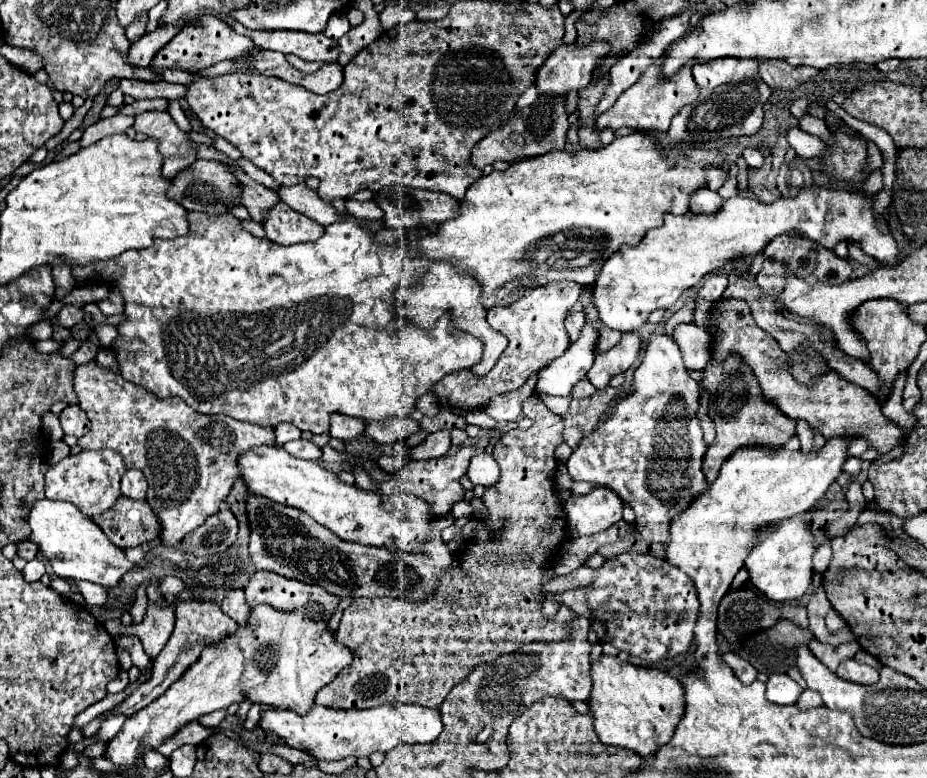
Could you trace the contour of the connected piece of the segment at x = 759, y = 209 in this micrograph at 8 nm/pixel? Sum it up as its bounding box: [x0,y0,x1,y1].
[592,126,900,332]

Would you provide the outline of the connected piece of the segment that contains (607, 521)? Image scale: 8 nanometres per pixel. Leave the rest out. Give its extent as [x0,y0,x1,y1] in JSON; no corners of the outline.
[564,488,622,538]

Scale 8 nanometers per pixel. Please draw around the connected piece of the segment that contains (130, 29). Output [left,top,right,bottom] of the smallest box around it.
[126,12,148,42]

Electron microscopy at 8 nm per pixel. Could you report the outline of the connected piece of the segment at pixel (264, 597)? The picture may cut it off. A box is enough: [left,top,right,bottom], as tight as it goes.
[246,572,338,618]

